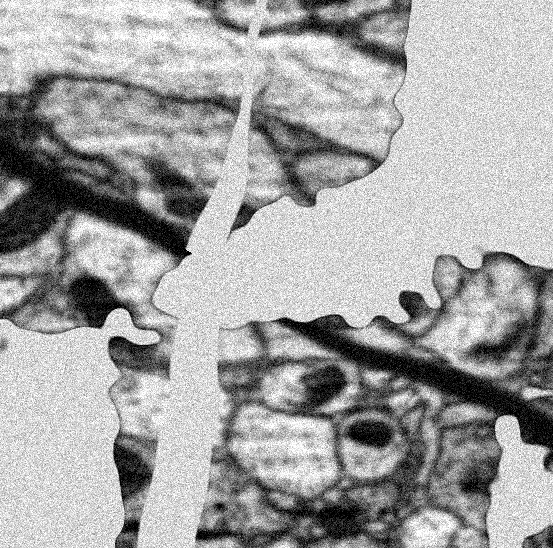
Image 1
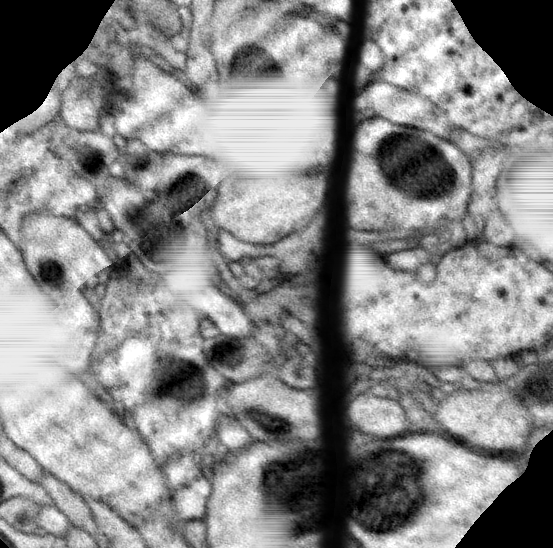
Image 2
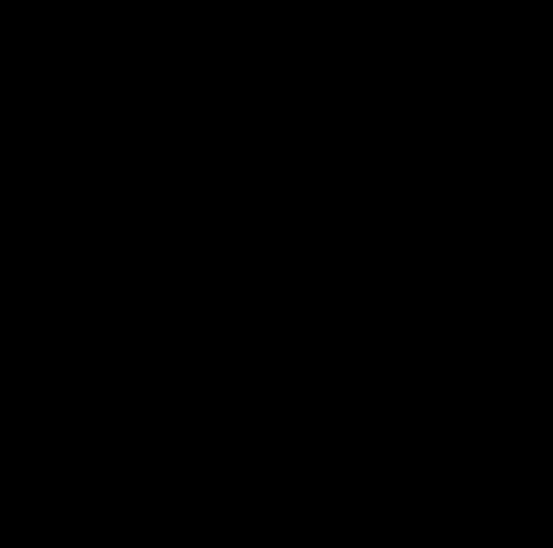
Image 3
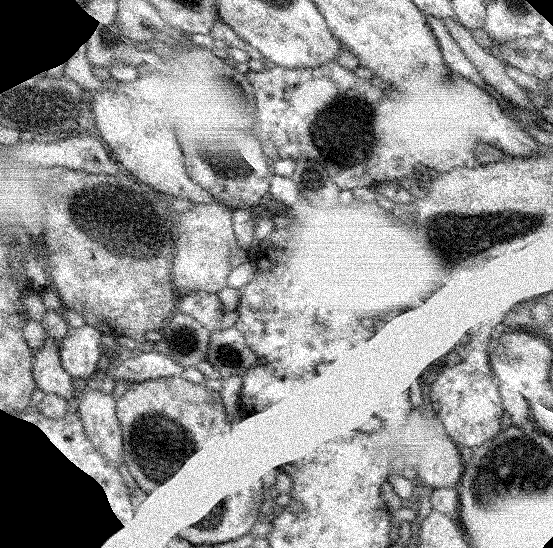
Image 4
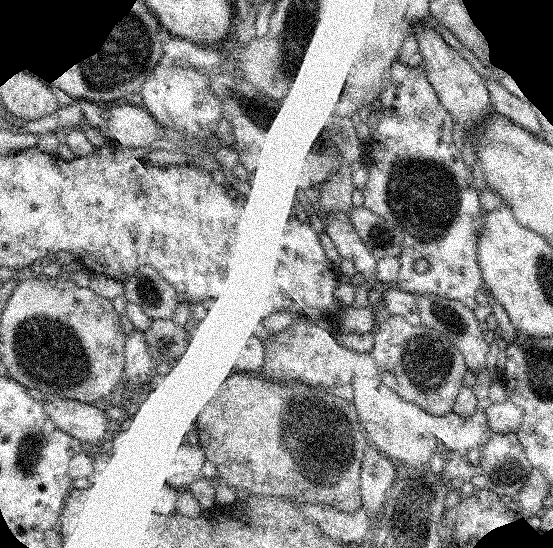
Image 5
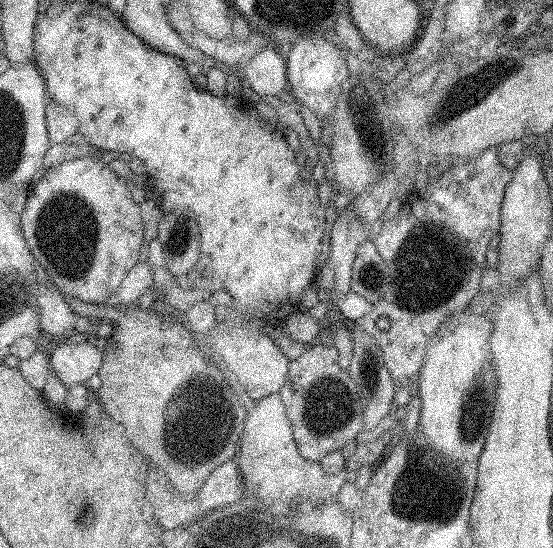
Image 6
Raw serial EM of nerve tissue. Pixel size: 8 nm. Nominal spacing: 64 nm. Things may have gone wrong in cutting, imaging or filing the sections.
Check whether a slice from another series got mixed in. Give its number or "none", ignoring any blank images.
1

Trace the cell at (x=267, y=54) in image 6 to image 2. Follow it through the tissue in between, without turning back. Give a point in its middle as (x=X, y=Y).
(x=378, y=416)

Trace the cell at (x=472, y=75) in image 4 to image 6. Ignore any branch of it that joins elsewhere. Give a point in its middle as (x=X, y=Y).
(x=552, y=266)

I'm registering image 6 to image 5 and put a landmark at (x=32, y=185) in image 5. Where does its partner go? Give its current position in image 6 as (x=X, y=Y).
(x=155, y=88)

